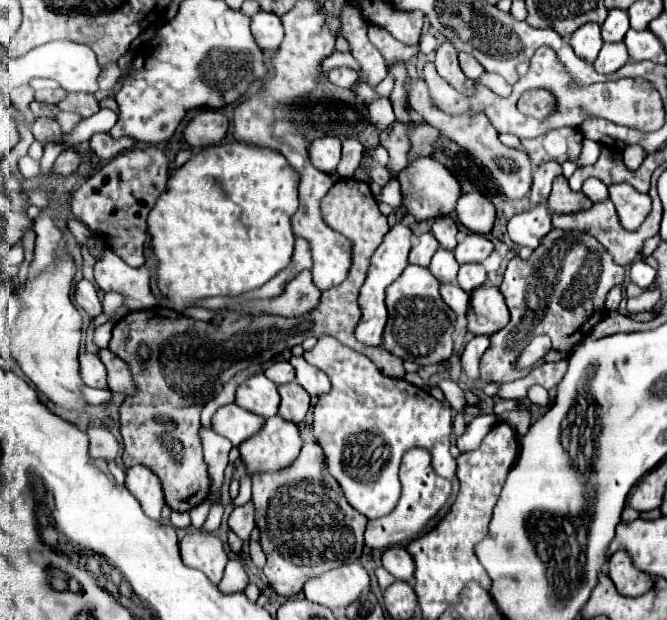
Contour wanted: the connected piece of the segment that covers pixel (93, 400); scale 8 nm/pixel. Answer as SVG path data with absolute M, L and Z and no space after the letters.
M84 386L82 388L82 396L84 400L88 400L90 404L102 404L102 402L108 402L112 392L110 390L98 390L98 388L90 388L90 386Z

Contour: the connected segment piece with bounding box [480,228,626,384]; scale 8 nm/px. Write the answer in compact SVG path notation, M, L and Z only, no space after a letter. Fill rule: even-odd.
M554 228L528 260L510 260L500 292L510 310L510 324L490 336L490 348L480 360L480 380L510 383L530 370L516 368L516 360L534 336L548 334L552 350L542 362L566 358L606 314L606 296L614 286L622 286L626 268L612 264L600 242L584 232L564 232ZM578 334L578 336L574 336Z

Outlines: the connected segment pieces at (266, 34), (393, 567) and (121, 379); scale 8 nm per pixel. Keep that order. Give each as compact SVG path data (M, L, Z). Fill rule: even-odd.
M258 12L252 16L252 34L256 38L256 44L262 50L276 50L280 42L284 40L284 28L276 14L272 12Z
M392 546L382 554L382 566L396 578L404 582L412 582L414 576L414 560L406 552L404 546Z
M104 348L104 350L98 352L98 356L100 356L102 364L108 370L108 386L110 386L110 390L118 390L118 392L122 392L126 396L132 390L136 390L134 388L134 382L132 382L132 376L130 376L130 372L126 368L126 364L116 354L112 354L108 348Z

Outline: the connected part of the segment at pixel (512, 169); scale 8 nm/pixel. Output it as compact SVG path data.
M416 78L410 80L408 84L408 92L410 92L410 106L420 112L420 116L436 126L442 136L446 136L448 140L454 140L458 146L462 146L468 154L472 154L474 158L482 160L482 164L492 172L492 176L500 182L504 194L508 198L524 198L526 192L532 186L532 162L528 160L528 154L522 148L508 148L498 140L498 132L496 128L490 124L490 120L480 112L480 114L458 114L458 116L448 116L446 112L442 112L430 98L430 90L426 86L424 80Z

